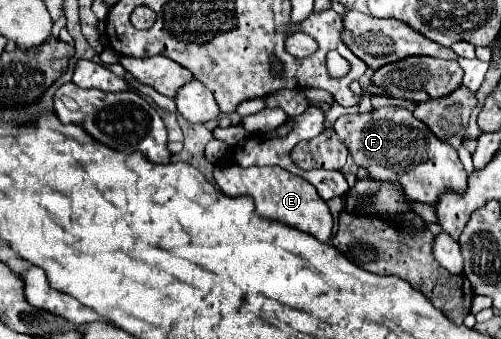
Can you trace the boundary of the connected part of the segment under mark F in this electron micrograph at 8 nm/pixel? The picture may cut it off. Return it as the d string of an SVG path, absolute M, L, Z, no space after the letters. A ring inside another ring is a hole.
M383 107L371 113L343 115L335 121L335 131L359 167L373 179L401 183L405 195L415 201L435 205L441 193L465 193L467 173L457 151L447 143L441 143L425 123L415 119L413 113L403 107Z

